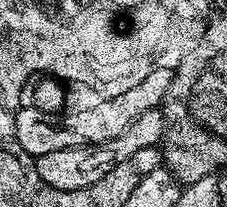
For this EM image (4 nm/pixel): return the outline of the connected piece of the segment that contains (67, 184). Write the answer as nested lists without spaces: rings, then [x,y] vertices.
[[[162,109],[150,110],[137,116],[121,136],[117,136],[108,142],[102,142],[100,146],[74,146],[73,148],[61,148],[58,152],[45,152],[35,160],[37,176],[49,184],[49,188],[61,188],[62,190],[76,190],[77,188],[89,188],[89,184],[97,184],[105,172],[113,172],[121,160],[129,160],[133,152],[141,148],[153,148],[163,141],[165,132],[165,120]]]

